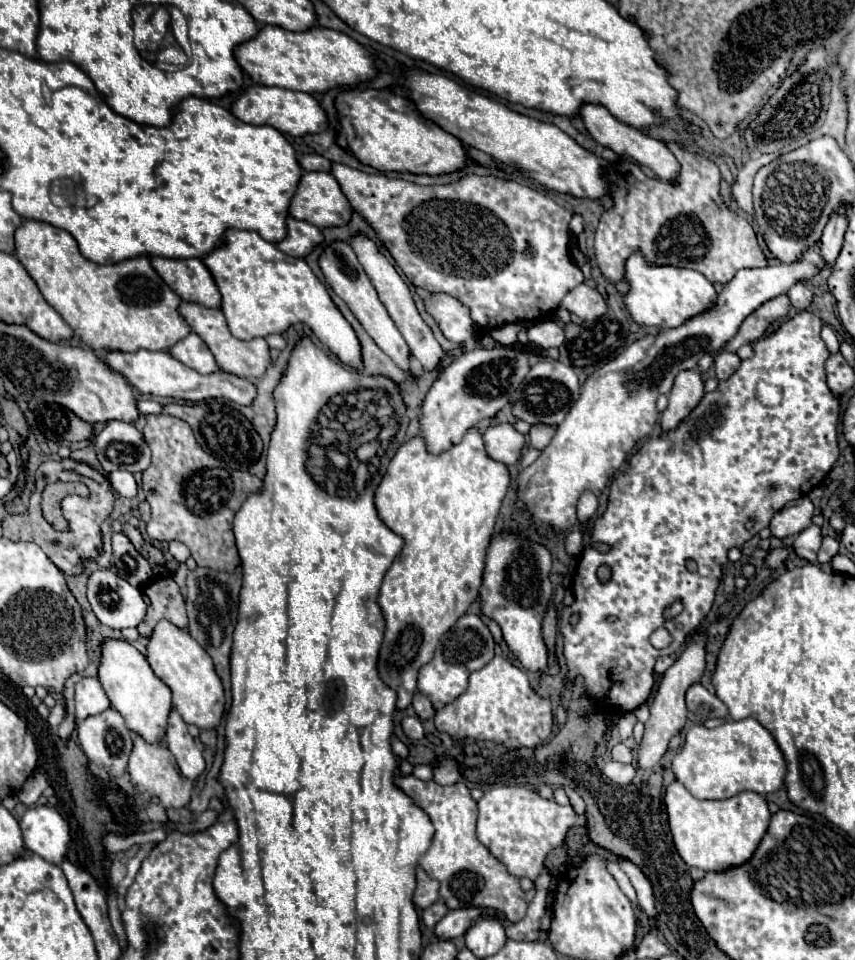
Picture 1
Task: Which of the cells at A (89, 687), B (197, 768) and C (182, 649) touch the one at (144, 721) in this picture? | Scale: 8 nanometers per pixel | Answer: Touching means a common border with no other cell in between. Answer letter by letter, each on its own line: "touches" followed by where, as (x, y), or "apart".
A: touches (104, 691)
B: touches (166, 724)
C: touches (160, 679)

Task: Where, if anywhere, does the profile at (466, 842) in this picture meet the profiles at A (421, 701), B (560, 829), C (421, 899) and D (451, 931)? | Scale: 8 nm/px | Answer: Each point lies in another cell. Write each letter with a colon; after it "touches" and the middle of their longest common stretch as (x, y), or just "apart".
A: apart
B: touches (488, 848)
C: touches (431, 878)
D: touches (467, 906)

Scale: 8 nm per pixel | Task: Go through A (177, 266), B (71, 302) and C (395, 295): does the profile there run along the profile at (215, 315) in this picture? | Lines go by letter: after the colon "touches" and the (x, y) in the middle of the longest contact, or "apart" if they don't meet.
A: touches (200, 304)
B: touches (182, 317)
C: apart

